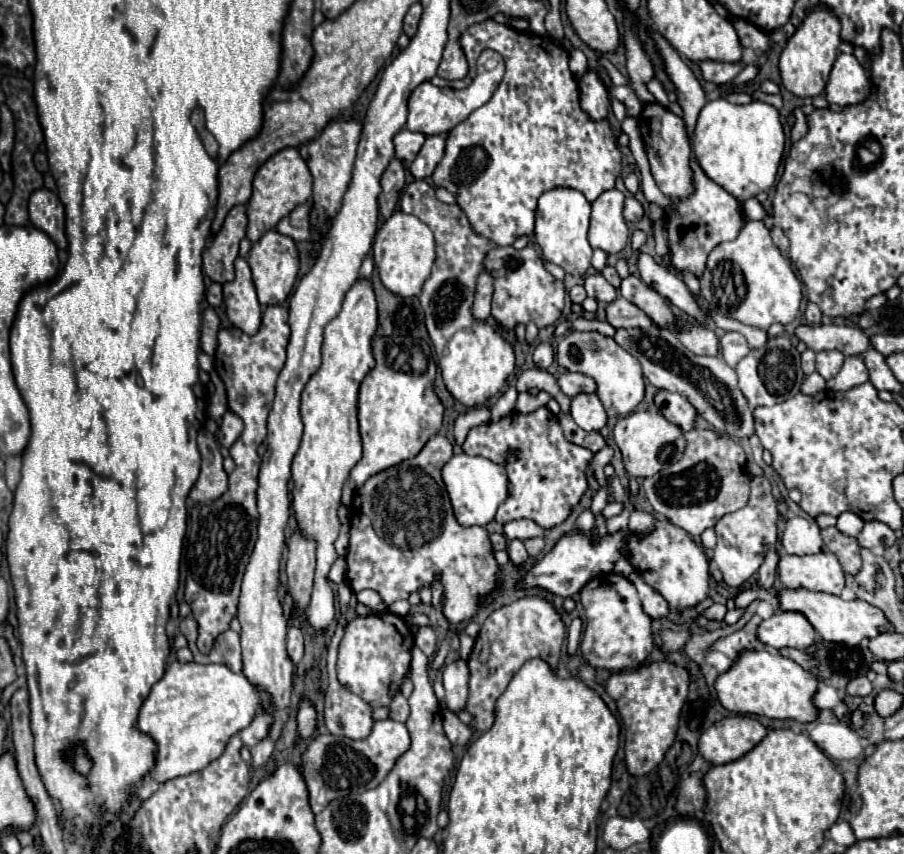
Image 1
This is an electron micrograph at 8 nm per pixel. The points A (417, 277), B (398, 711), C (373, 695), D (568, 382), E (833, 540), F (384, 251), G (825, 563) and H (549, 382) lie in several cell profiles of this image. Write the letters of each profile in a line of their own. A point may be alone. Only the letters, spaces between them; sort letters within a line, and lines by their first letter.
A F
B
C
D
E
G
H

